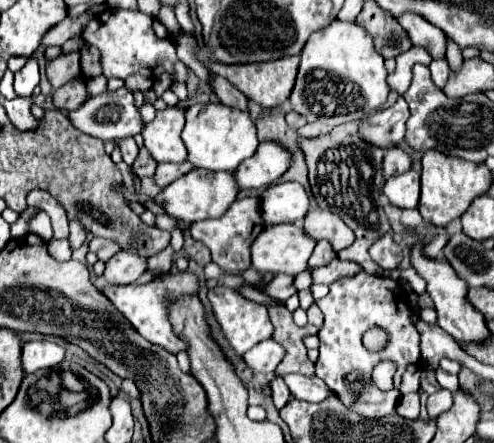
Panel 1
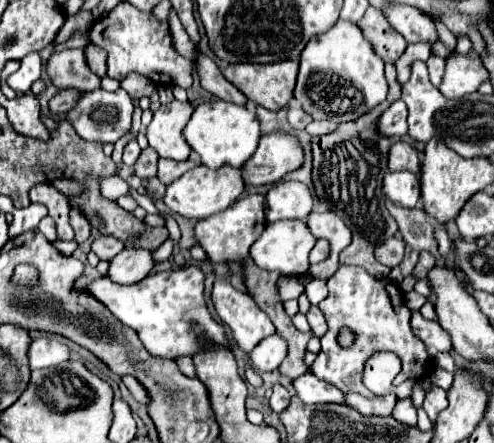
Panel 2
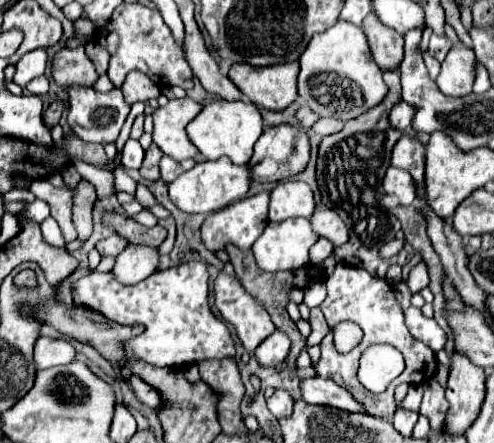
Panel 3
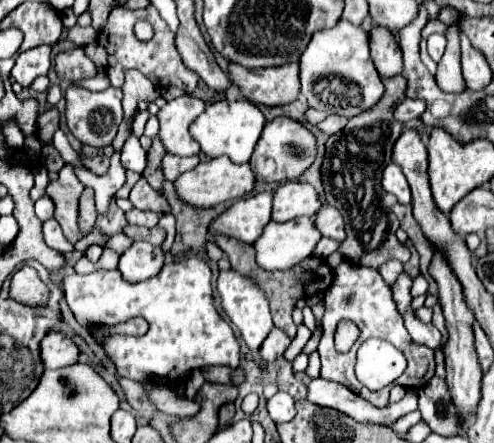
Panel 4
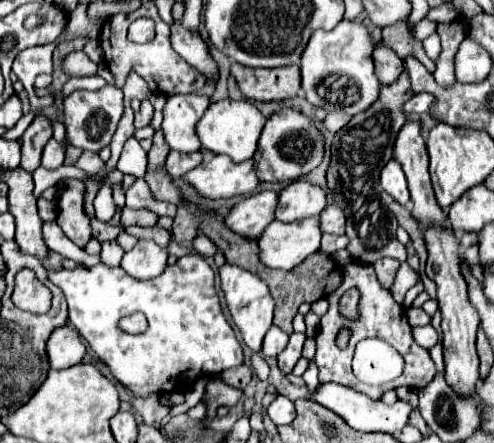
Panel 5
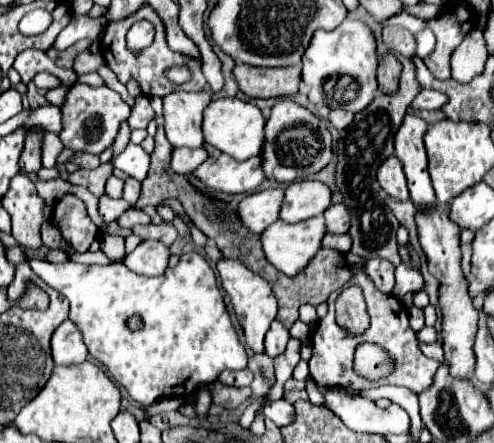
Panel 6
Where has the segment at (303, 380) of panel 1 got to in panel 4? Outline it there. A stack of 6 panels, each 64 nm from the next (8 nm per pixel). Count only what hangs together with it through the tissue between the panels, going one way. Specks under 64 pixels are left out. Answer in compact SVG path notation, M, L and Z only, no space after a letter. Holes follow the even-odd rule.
M324 378L310 380L306 400L312 404L318 404L318 406L326 406L326 408L344 412L360 422L386 424L386 426L392 426L392 422L396 418L418 408L418 392L412 388L408 388L406 396L400 402L390 404L388 408L380 410L380 408L374 408L372 404L368 404L358 394L354 394L350 388L346 388L338 382L332 382L332 380L324 380Z

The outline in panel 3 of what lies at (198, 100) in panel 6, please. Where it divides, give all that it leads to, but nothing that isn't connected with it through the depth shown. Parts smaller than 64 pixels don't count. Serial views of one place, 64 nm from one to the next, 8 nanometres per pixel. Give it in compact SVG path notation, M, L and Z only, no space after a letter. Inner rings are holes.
M184 98L184 100L170 100L166 106L158 108L154 118L152 142L170 158L174 160L188 160L196 154L196 146L186 136L186 124L200 112L202 104Z

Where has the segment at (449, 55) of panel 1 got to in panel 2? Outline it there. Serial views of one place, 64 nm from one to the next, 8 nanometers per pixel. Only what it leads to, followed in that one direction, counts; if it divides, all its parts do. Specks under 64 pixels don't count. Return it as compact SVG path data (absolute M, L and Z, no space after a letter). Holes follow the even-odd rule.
M434 22L436 28L438 28L438 36L440 36L441 42L443 42L447 47L449 47L451 53L455 52L456 47L456 37L448 28L444 28L440 22Z

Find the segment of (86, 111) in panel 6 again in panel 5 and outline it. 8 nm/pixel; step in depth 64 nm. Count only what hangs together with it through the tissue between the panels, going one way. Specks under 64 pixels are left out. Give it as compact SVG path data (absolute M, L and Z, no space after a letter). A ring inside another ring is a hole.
M104 86L96 92L88 90L74 90L70 96L64 98L64 124L66 124L66 140L82 150L100 152L104 146L110 144L116 126L122 118L122 90L116 86Z

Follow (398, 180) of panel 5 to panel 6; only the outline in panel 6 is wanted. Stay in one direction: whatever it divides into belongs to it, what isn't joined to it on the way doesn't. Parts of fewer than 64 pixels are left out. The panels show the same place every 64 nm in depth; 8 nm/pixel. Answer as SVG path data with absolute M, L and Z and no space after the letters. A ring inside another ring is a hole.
M390 156L380 168L378 168L378 182L384 192L388 192L392 198L398 200L410 200L408 188L406 188L406 176L402 172L402 164L396 156Z

